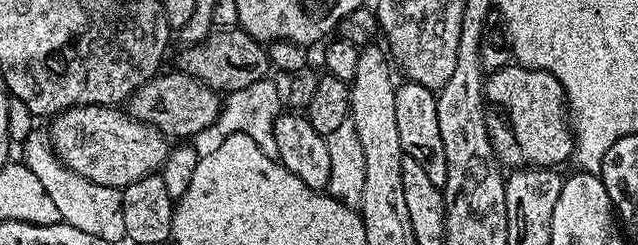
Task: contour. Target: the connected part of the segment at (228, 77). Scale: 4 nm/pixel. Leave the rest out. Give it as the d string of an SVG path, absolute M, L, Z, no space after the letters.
M240 28L215 29L203 42L195 42L182 49L186 50L178 54L177 69L226 94L263 81L269 75L266 73L271 73L272 70L267 47Z

